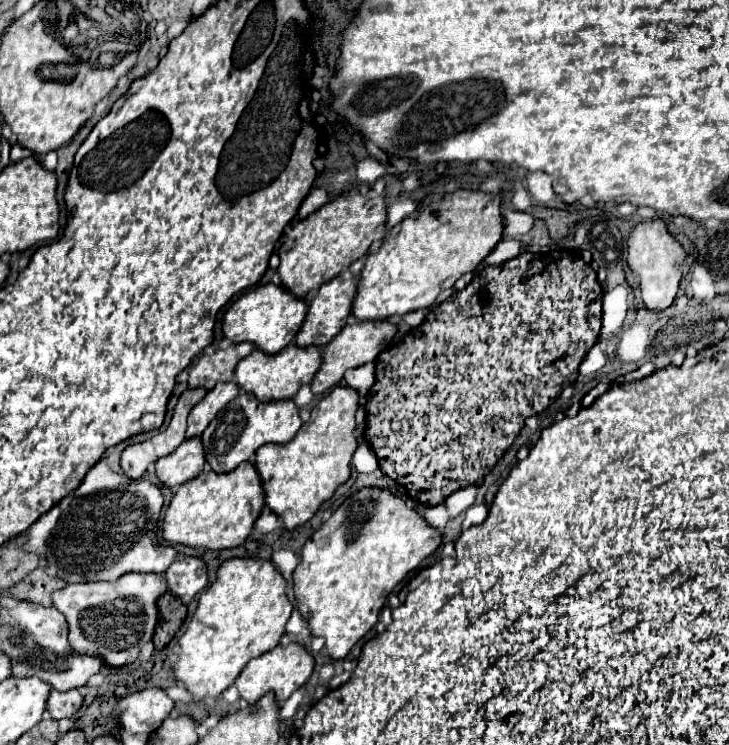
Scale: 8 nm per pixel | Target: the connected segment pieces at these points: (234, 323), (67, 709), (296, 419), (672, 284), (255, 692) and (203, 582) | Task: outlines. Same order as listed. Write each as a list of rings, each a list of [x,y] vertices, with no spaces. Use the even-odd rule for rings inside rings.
[[[264,284],[246,294],[242,294],[226,312],[222,330],[232,342],[254,342],[258,348],[270,354],[278,354],[286,348],[298,334],[304,318],[308,314],[308,302],[304,298],[292,296],[282,284]]]
[[[52,690],[46,708],[54,720],[60,720],[74,716],[82,708],[82,704],[84,704],[84,696],[80,694],[80,690],[68,690],[68,692]]]
[[[240,392],[202,432],[206,462],[214,472],[230,472],[240,462],[252,462],[256,450],[262,444],[268,442],[284,444],[292,440],[300,430],[300,426],[302,426],[302,418],[298,414],[298,406],[294,404],[294,400],[262,402],[250,392]]]
[[[662,218],[636,224],[628,238],[628,266],[632,268],[632,272],[636,272],[636,276],[640,276],[640,290],[646,308],[662,310],[674,302],[684,274],[682,270],[686,256],[688,254],[684,252],[682,244],[668,232],[666,222]]]
[[[290,642],[288,646],[276,646],[270,652],[266,652],[262,656],[254,658],[252,662],[248,662],[234,684],[240,692],[240,696],[244,700],[248,700],[250,704],[254,704],[258,698],[262,698],[270,690],[276,694],[278,702],[284,702],[284,700],[290,698],[290,694],[294,690],[298,690],[310,678],[312,670],[314,670],[314,658],[306,650],[306,646],[302,646],[298,642]]]
[[[184,556],[170,564],[166,570],[170,592],[188,604],[198,592],[208,588],[208,566],[198,556]]]

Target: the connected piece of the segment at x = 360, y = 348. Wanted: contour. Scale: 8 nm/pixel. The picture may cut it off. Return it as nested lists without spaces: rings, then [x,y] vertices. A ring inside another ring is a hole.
[[[364,320],[364,322],[346,324],[344,330],[330,344],[324,346],[324,350],[322,350],[324,360],[322,360],[322,366],[312,380],[312,392],[322,394],[322,392],[334,388],[336,384],[340,384],[346,370],[358,368],[366,362],[374,362],[380,356],[380,352],[384,352],[390,346],[396,332],[398,332],[398,326],[392,324],[390,320],[370,320],[370,322]]]

